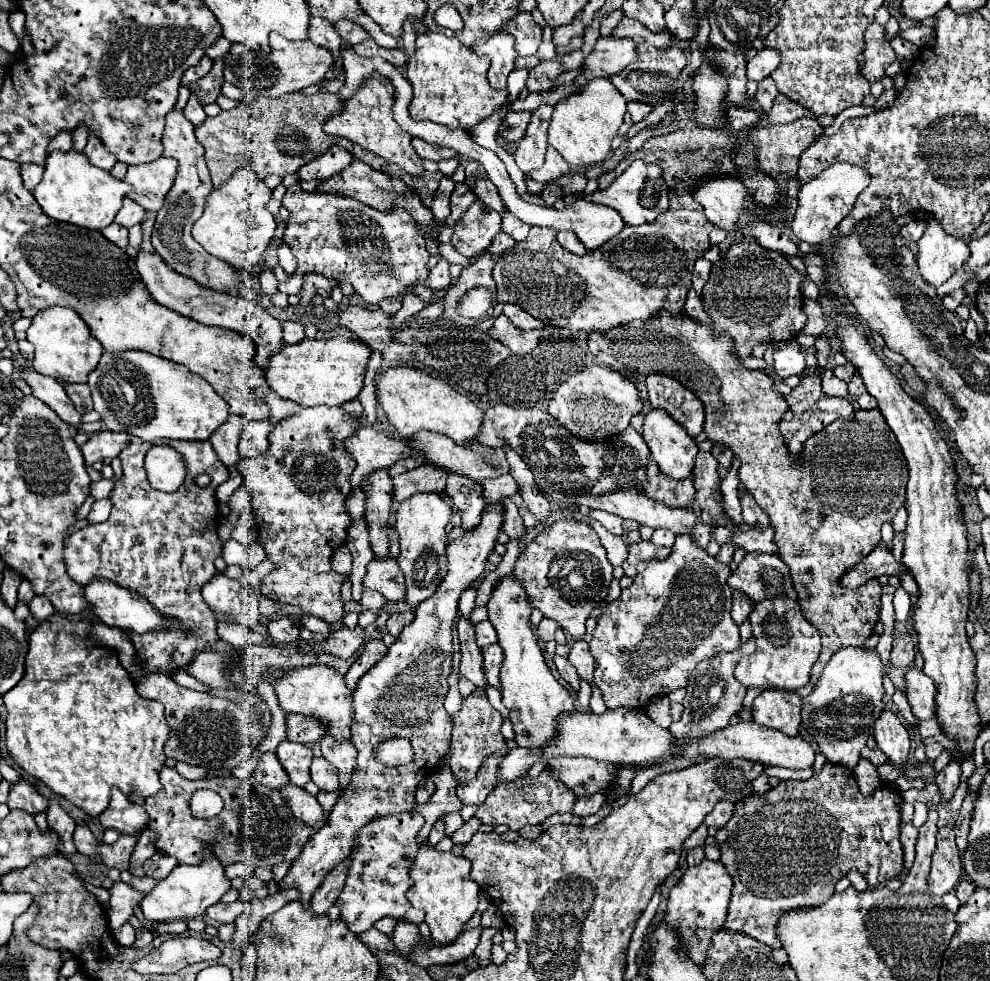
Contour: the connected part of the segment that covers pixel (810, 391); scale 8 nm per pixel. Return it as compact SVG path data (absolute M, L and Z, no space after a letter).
M819 371L811 377L803 377L801 383L791 391L791 395L785 395L787 403L789 403L789 413L785 413L783 417L783 423L779 423L781 427L781 433L787 441L787 447L793 455L801 453L803 449L803 443L817 431L821 431L823 427L827 427L829 423L833 423L835 419L845 419L853 413L853 403L847 399L847 397L827 397L823 391L821 391L821 377L819 377Z

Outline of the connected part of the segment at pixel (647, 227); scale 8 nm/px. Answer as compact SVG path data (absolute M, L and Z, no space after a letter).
M677 179L677 183L679 185L671 189L669 195L669 209L663 211L653 223L645 223L639 227L627 225L615 239L609 239L601 247L587 251L583 257L565 251L557 243L553 229L531 227L527 239L515 243L515 247L499 255L495 263L493 279L497 283L497 301L519 305L543 323L585 333L605 333L621 323L629 323L635 319L647 321L653 313L657 313L657 309L681 313L685 297L691 289L693 265L709 249L709 231L713 229L713 225L709 223L709 219L705 219L705 213L701 211L701 207L697 207L691 193L681 185L681 179Z

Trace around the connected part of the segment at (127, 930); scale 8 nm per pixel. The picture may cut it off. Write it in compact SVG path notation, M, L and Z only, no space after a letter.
M125 923L119 931L113 931L113 939L123 947L131 947L135 941L135 927L131 923Z

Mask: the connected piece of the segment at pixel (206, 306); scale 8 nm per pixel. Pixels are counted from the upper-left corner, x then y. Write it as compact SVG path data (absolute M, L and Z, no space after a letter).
M143 249L137 251L135 267L137 267L143 283L149 287L149 293L153 295L153 299L157 299L157 303L161 303L161 305L165 305L173 311L179 311L181 315L191 317L199 323L215 325L215 327L223 327L223 329L233 329L233 331L239 331L239 333L251 337L257 345L255 363L259 367L265 369L265 363L267 363L269 355L273 351L277 351L277 347L281 347L281 343L283 343L281 321L275 319L273 315L269 315L261 305L253 303L251 299L245 299L241 295L221 295L221 293L215 293L215 291L205 291L193 279L189 279L185 275L179 275L177 271L167 267L165 261L157 253L147 253Z

